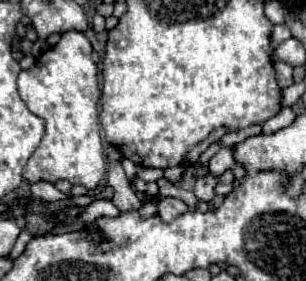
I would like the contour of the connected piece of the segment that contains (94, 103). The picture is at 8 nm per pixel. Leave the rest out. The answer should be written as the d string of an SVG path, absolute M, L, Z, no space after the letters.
M64 32L60 42L48 48L30 70L20 72L18 92L28 110L46 122L46 134L24 168L24 180L68 180L88 190L96 188L106 174L106 166L98 120L98 68L92 62L88 38L82 32Z

